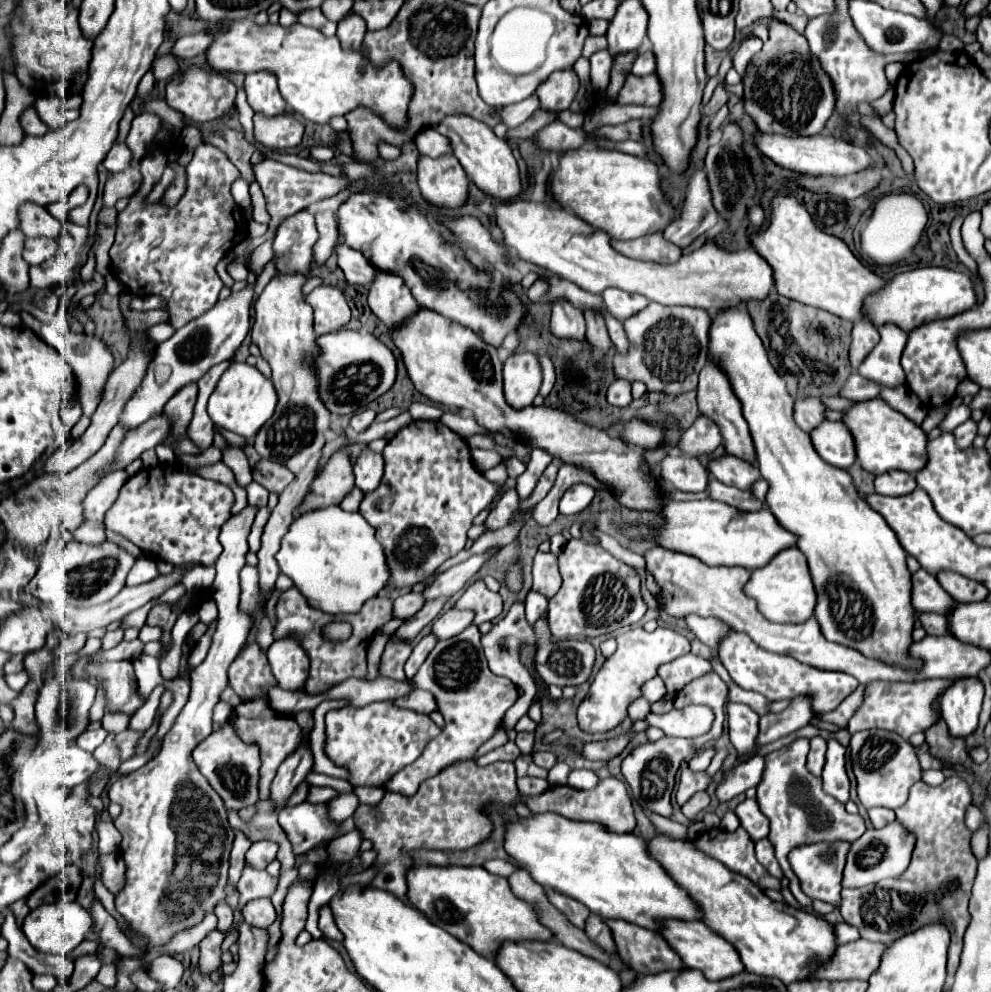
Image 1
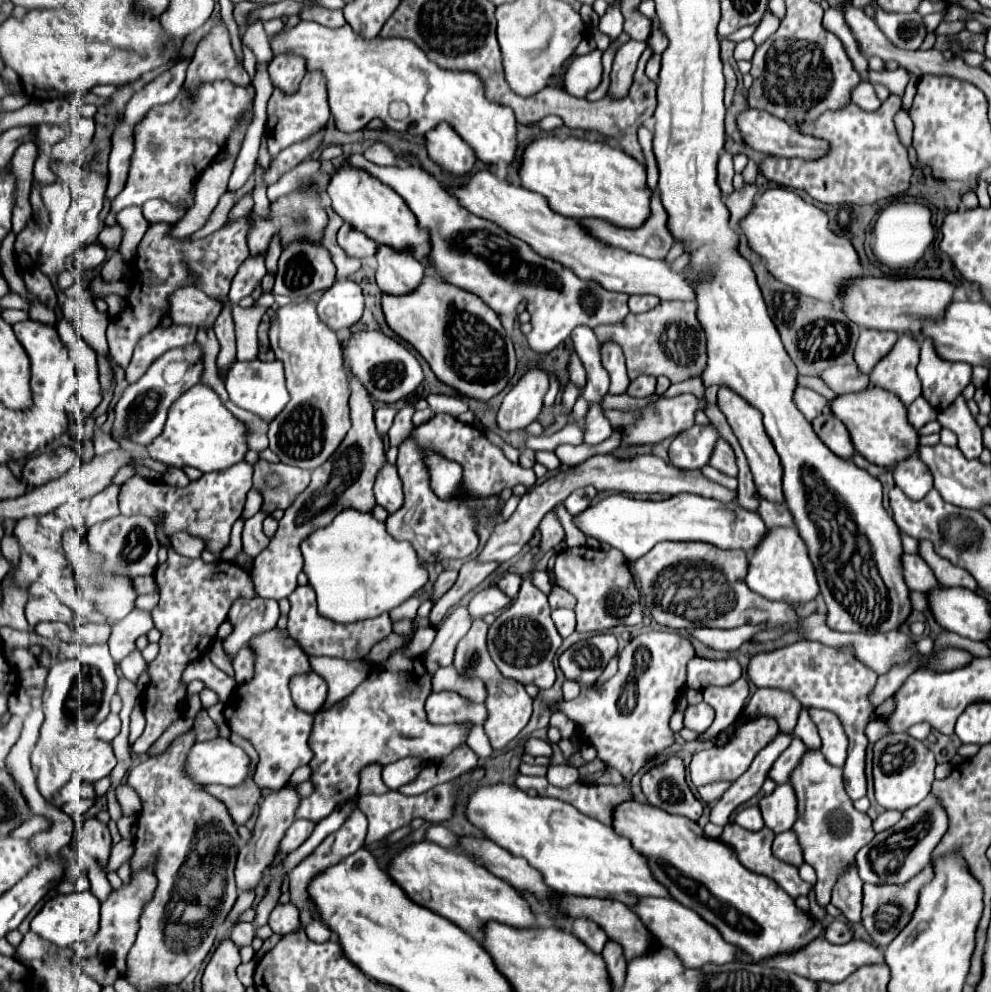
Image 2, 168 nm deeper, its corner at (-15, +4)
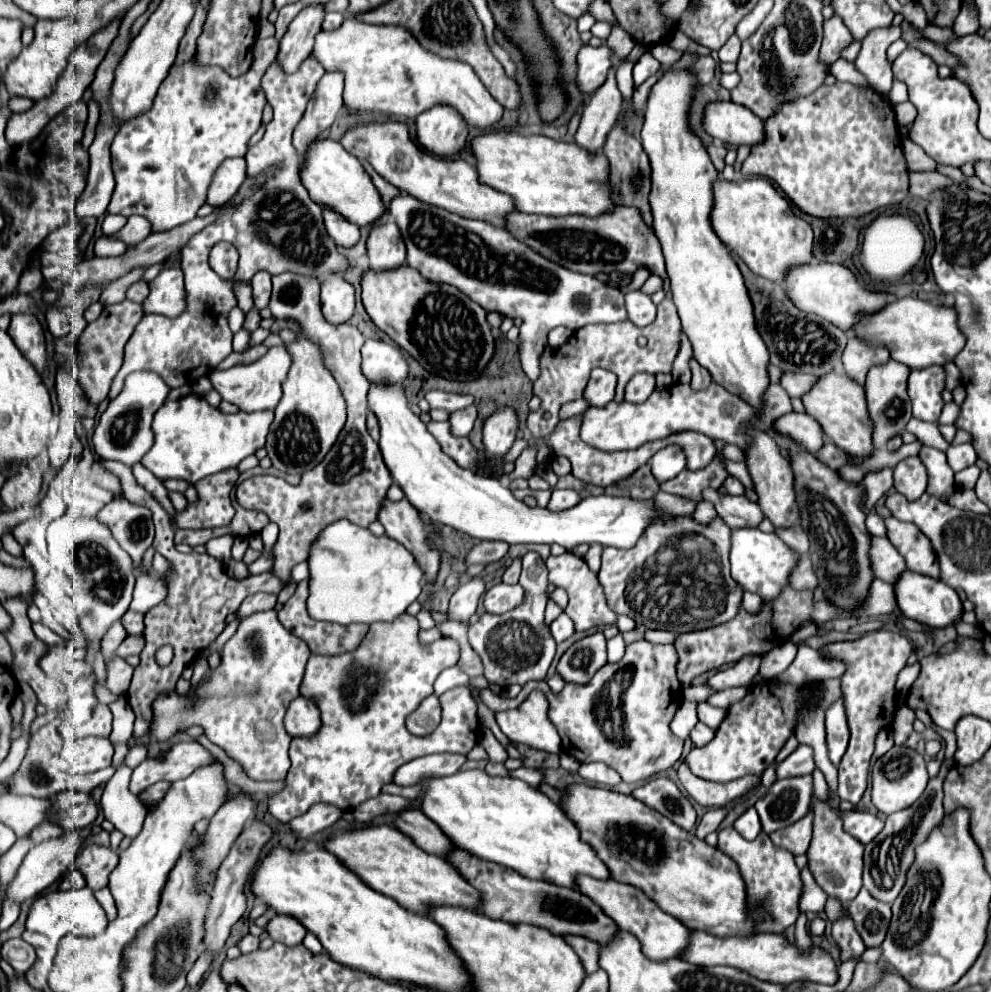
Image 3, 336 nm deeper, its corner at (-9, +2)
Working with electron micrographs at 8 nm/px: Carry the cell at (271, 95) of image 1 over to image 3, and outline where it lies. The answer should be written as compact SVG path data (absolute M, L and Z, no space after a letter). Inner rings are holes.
M319 4L303 8L295 20L289 24L285 36L279 42L277 64L285 74L297 72L303 60L313 50L313 38L321 30L323 22L323 8Z

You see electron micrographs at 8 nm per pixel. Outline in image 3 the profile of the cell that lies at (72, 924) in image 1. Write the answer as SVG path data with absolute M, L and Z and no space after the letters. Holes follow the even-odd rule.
M81 888L81 890L57 890L57 892L47 892L39 898L35 898L29 918L27 918L27 930L29 932L39 932L45 934L49 940L59 942L67 934L73 934L77 938L93 938L101 934L107 928L107 916L101 904L95 900L91 888Z

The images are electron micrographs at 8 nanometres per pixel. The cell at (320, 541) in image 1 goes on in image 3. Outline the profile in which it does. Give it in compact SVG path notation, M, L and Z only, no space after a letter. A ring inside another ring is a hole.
M349 520L329 524L309 548L309 616L335 624L373 624L401 616L421 594L423 572L413 554L389 536L375 536Z

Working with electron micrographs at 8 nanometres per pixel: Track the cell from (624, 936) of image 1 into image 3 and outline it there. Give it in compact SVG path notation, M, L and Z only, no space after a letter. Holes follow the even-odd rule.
M455 850L449 856L449 862L467 878L469 884L473 884L481 894L481 912L489 918L511 922L511 924L531 924L547 928L553 934L565 936L565 934L579 934L587 936L589 940L605 946L613 940L613 934L619 932L617 924L589 900L589 896L581 896L581 892L571 888L561 888L555 884L549 884L545 880L529 880L511 868L501 868L499 864L481 860L477 856L471 856L465 850Z

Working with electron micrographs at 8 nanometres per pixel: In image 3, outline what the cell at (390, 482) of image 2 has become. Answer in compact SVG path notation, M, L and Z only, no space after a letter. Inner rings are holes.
M381 500L381 512L377 520L385 526L385 534L393 540L401 542L419 562L425 572L425 580L433 582L439 570L439 552L431 550L427 544L427 532L423 530L423 522L419 520L417 508L409 504L409 500Z

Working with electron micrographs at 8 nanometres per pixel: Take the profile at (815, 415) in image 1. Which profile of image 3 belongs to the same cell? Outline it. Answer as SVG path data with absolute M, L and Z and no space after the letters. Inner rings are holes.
M771 366L769 372L771 372L771 388L765 394L765 408L759 418L757 418L757 412L751 406L747 406L739 396L727 392L723 386L715 382L711 382L707 390L693 390L691 386L673 384L669 388L655 390L643 404L613 400L603 408L589 408L583 414L581 440L593 448L599 448L605 452L617 452L617 450L633 450L645 442L653 442L659 438L663 440L683 430L695 430L709 438L721 438L727 444L745 446L749 444L749 438L743 436L741 432L741 424L745 424L745 420L753 422L759 430L765 432L775 418L793 412L789 394L783 390L783 386L777 384L777 366Z

